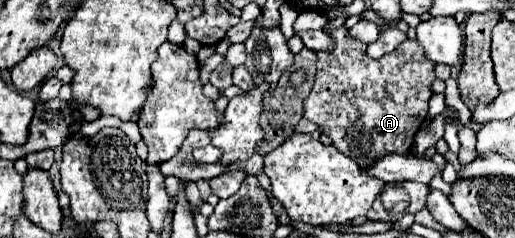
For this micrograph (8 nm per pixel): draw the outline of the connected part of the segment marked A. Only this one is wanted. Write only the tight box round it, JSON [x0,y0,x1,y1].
[303,19,435,170]

